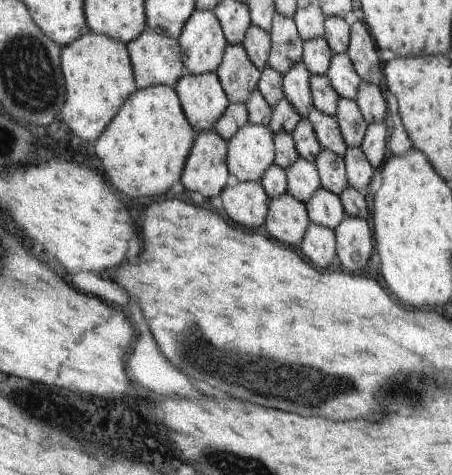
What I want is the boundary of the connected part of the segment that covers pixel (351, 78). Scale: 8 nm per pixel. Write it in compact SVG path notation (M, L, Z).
M347 53L332 54L326 76L337 91L338 96L355 100L361 78L353 71Z

